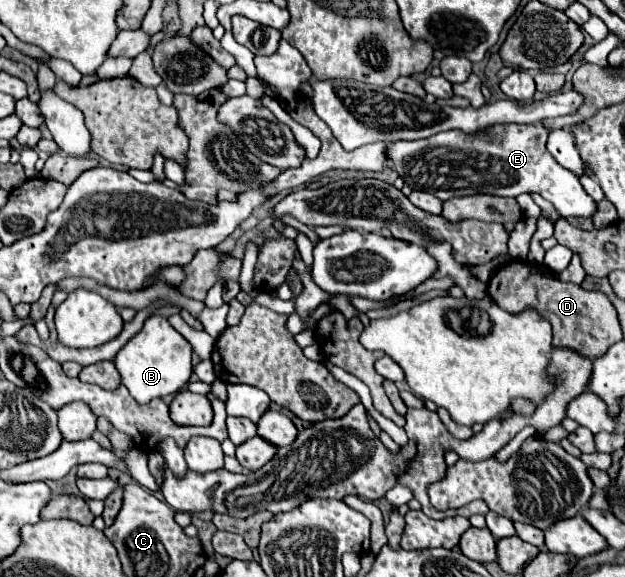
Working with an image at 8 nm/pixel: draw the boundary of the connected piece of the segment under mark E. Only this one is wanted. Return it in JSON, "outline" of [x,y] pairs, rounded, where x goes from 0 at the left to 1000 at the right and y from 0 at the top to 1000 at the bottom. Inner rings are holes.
{"outline":[[[792,213],[760,227],[757,237],[722,224],[670,244],[632,244],[619,251],[616,269],[648,321],[661,331],[686,331],[706,348],[744,338],[862,334],[888,355],[898,376],[949,376],[952,348],[939,341],[926,307],[898,289],[875,262],[875,234],[878,227],[866,213]]]}

